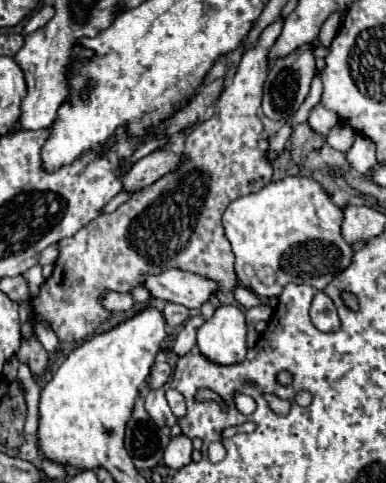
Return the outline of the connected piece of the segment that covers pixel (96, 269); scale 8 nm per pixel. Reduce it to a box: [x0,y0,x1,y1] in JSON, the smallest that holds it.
[31,20,281,342]

